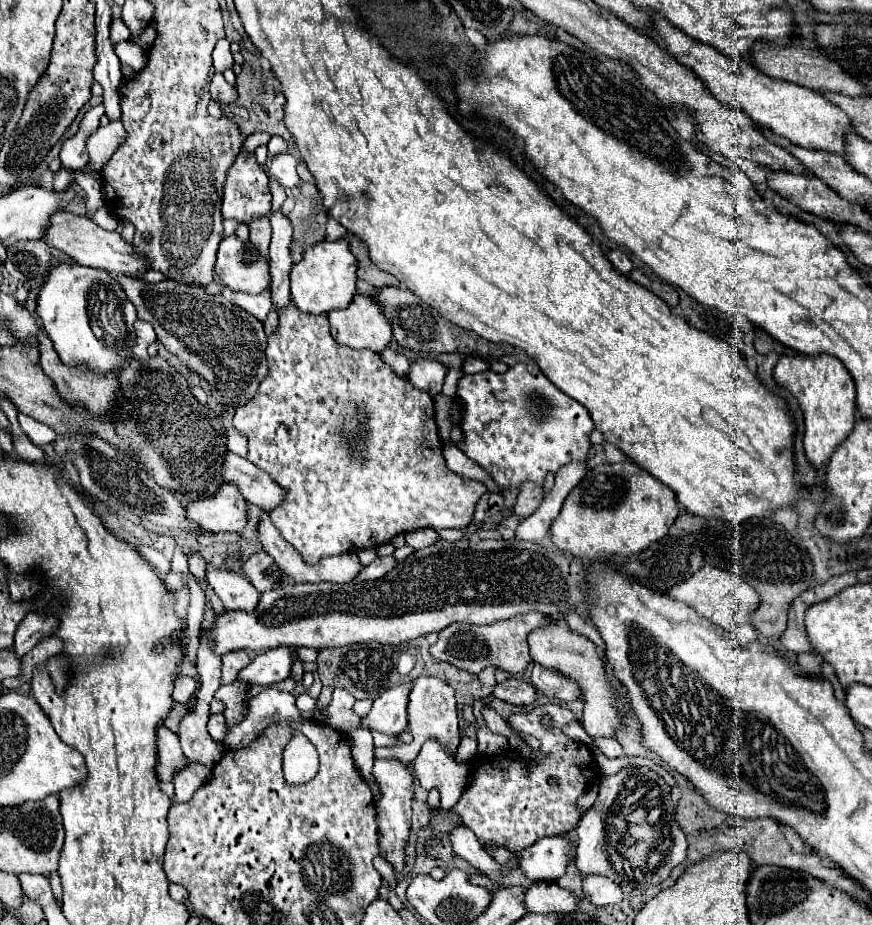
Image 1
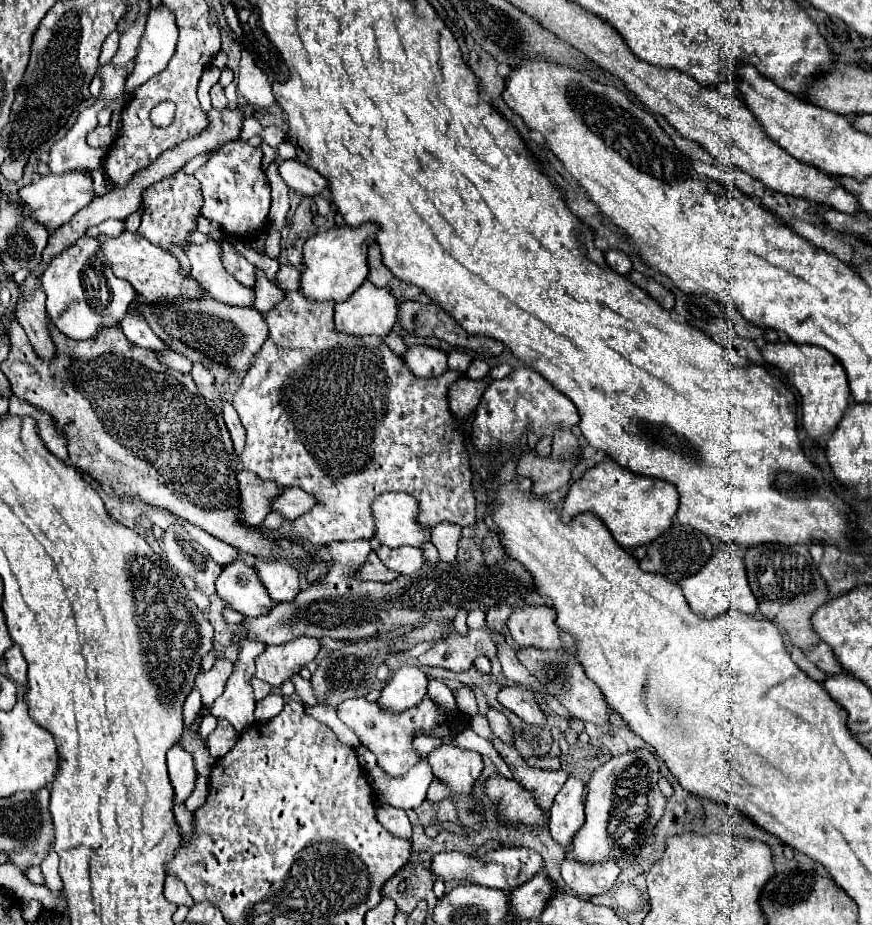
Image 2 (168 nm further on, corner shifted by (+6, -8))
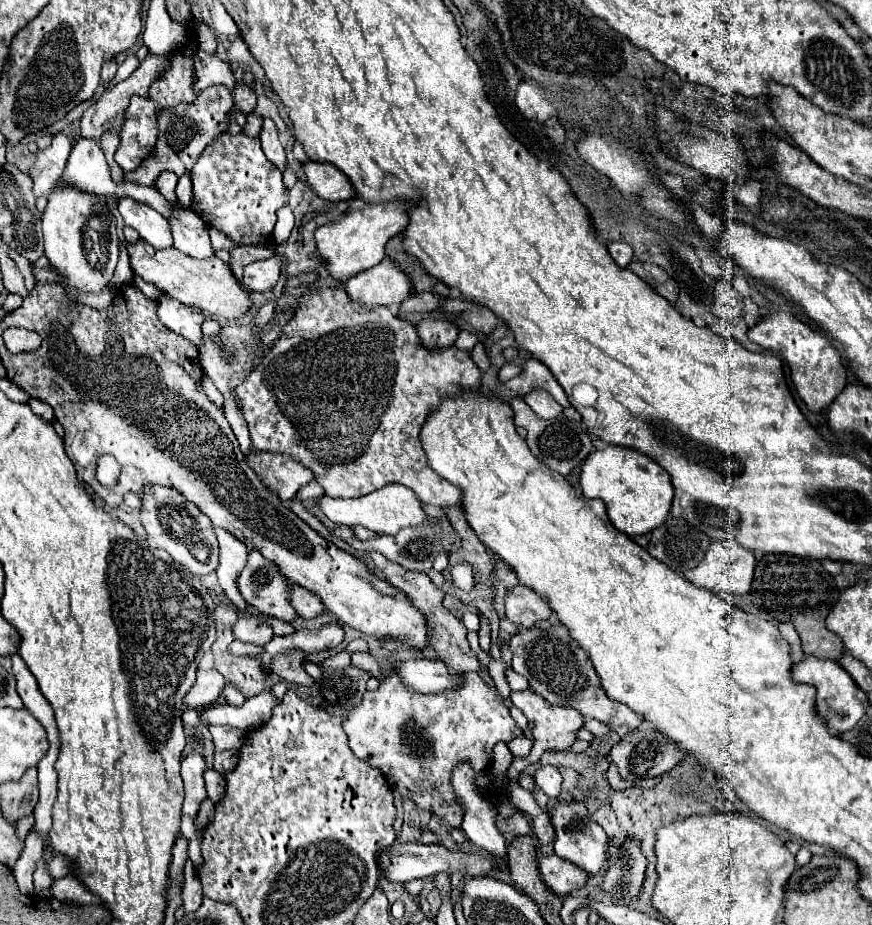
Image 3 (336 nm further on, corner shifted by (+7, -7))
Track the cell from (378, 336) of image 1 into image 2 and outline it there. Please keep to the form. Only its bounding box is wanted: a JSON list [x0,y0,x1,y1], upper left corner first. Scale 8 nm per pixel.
[334,280,398,338]

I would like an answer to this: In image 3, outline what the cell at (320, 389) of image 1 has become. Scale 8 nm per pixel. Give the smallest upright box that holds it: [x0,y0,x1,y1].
[235,289,481,507]

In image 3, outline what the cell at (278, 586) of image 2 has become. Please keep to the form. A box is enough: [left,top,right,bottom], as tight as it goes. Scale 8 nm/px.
[291,585,325,619]

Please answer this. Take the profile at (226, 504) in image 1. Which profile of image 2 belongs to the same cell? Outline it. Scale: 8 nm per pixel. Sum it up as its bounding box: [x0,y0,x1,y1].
[238,472,282,528]

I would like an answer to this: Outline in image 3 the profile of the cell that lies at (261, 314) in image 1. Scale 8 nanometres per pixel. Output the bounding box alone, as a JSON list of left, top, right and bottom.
[171,205,213,257]

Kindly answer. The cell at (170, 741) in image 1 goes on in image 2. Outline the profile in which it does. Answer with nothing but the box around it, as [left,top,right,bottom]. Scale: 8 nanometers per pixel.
[166,744,196,804]

